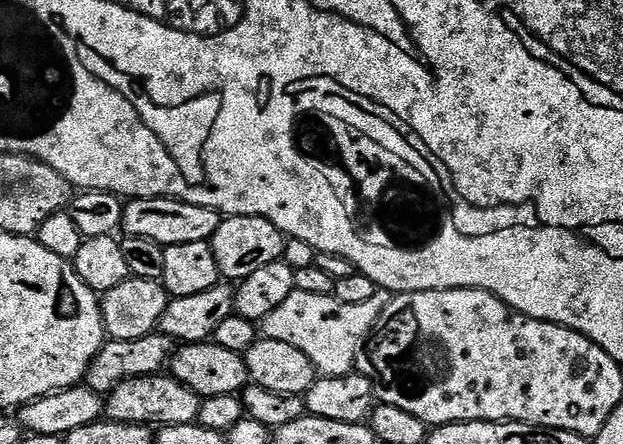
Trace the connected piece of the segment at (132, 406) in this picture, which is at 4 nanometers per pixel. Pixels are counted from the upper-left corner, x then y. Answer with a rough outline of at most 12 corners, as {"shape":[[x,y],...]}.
{"shape":[[171,375],[127,377],[107,420],[163,427],[200,420],[202,398]]}

